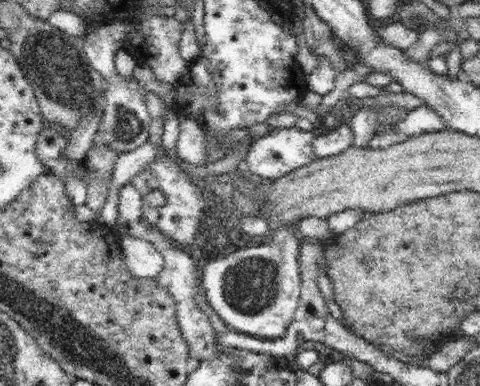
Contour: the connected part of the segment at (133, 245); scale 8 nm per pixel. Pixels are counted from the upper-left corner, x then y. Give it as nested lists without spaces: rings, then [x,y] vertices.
[[[122,234],[120,240],[122,240],[124,260],[128,262],[132,276],[136,278],[158,278],[160,276],[166,260],[164,260],[164,254],[156,250],[156,246],[148,238]]]

